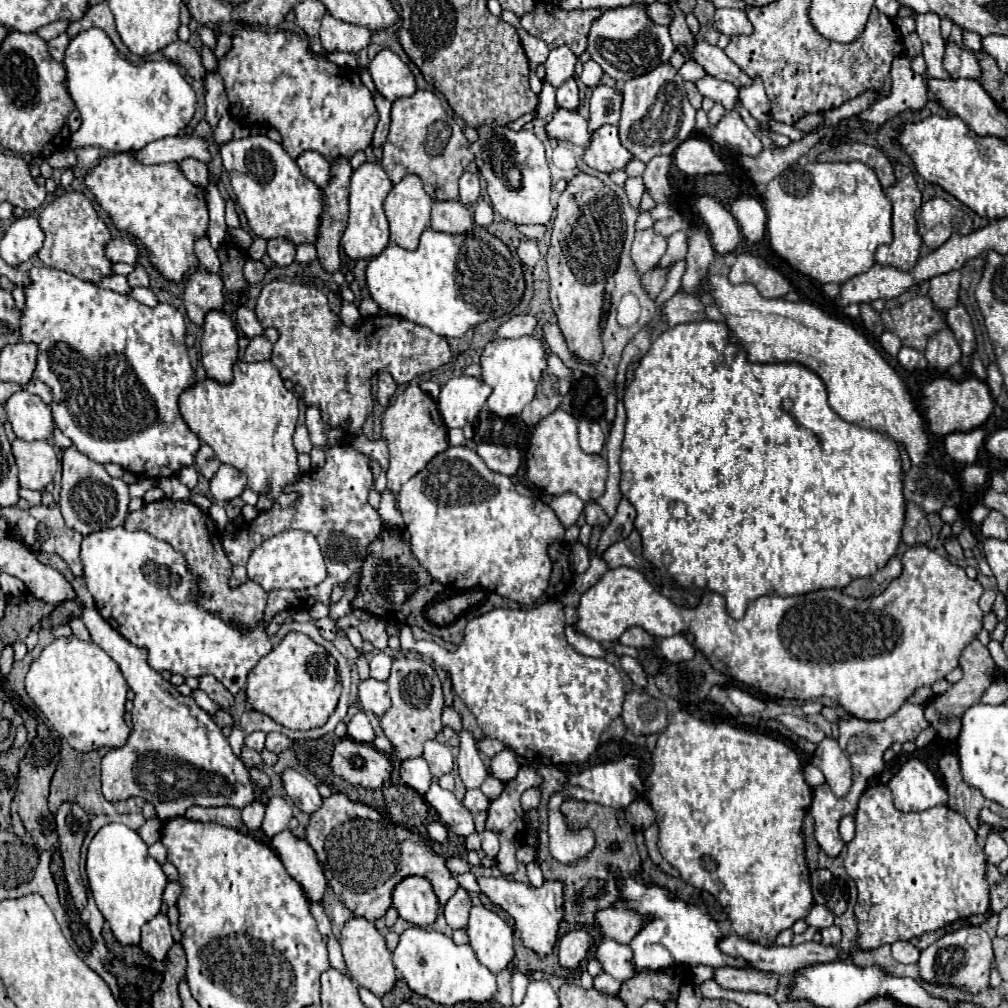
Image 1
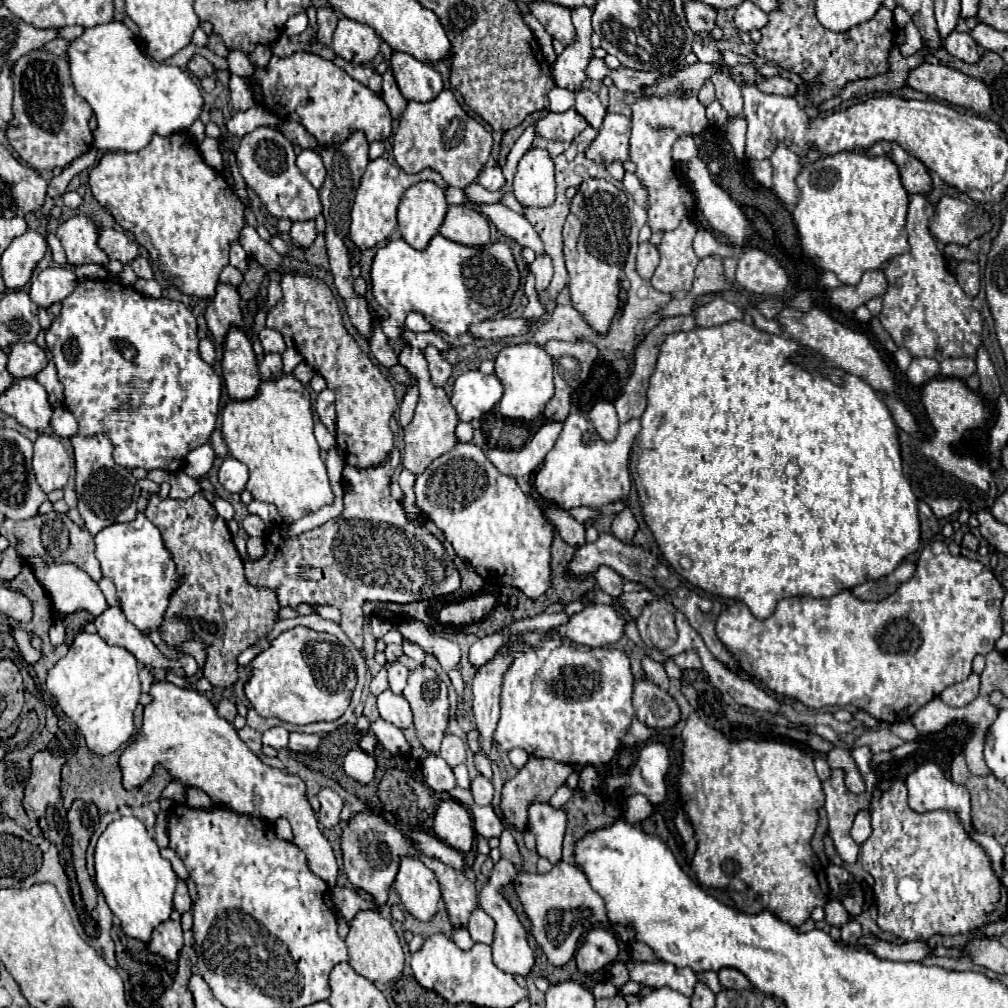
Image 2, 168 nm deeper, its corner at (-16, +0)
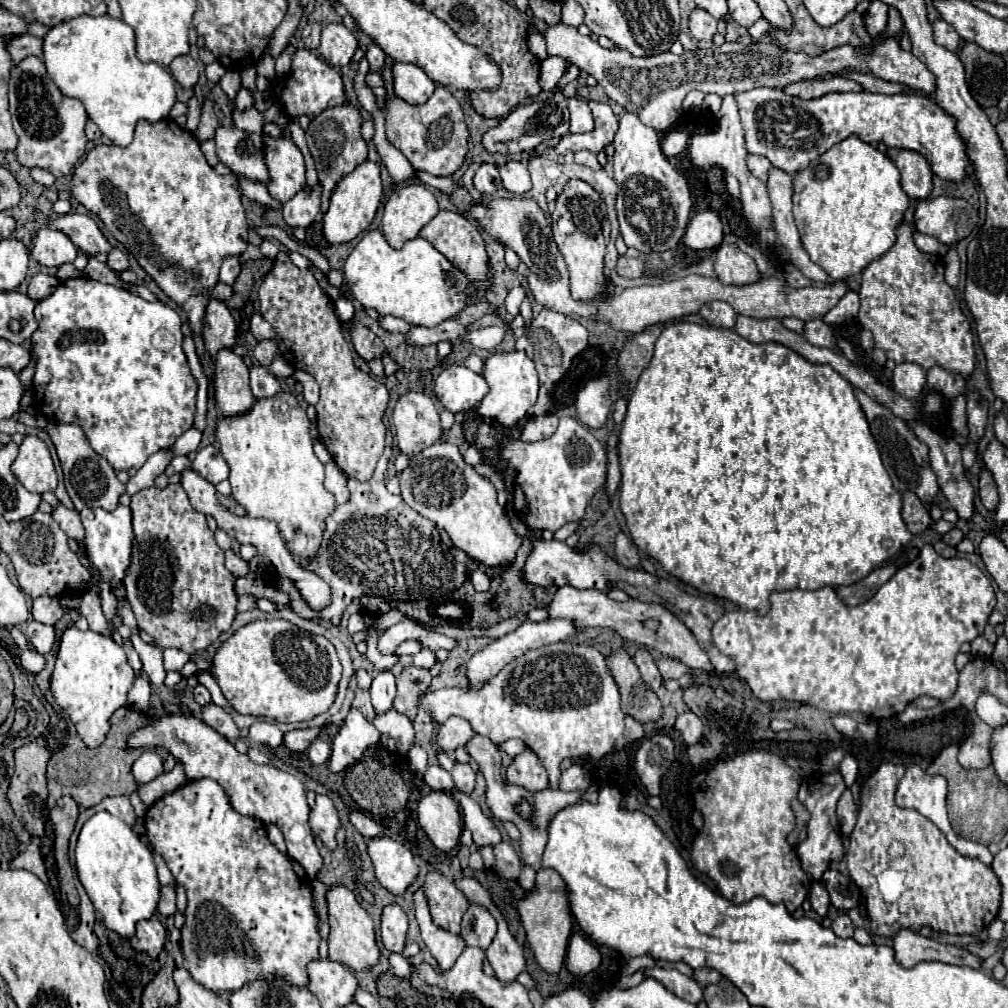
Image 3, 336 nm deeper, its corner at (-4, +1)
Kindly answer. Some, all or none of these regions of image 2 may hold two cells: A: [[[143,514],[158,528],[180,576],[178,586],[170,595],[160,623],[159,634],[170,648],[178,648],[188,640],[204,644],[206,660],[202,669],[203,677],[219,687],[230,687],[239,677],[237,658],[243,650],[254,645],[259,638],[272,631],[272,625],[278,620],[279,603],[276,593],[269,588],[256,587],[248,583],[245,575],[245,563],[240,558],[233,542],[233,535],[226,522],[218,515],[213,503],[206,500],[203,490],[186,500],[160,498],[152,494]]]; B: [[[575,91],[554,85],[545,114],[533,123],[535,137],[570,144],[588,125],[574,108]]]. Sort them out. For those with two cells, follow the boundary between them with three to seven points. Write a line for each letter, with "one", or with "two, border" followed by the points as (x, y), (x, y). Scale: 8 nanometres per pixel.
A: one
B: two, border (573, 107), (564, 111), (546, 112)

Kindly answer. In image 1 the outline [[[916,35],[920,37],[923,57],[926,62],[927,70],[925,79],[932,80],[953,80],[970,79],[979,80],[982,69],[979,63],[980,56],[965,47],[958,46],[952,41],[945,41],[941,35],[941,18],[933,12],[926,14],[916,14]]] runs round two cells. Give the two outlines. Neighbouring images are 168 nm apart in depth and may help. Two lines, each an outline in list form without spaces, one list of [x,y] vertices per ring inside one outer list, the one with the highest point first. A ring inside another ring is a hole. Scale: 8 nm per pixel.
[[[933,12],[916,14],[916,35],[920,37],[923,57],[927,70],[925,79],[948,80],[948,72],[943,67],[943,58],[947,41],[942,39],[941,18]]]
[[[947,41],[943,58],[943,67],[953,80],[979,80],[982,69],[980,56],[965,47]]]

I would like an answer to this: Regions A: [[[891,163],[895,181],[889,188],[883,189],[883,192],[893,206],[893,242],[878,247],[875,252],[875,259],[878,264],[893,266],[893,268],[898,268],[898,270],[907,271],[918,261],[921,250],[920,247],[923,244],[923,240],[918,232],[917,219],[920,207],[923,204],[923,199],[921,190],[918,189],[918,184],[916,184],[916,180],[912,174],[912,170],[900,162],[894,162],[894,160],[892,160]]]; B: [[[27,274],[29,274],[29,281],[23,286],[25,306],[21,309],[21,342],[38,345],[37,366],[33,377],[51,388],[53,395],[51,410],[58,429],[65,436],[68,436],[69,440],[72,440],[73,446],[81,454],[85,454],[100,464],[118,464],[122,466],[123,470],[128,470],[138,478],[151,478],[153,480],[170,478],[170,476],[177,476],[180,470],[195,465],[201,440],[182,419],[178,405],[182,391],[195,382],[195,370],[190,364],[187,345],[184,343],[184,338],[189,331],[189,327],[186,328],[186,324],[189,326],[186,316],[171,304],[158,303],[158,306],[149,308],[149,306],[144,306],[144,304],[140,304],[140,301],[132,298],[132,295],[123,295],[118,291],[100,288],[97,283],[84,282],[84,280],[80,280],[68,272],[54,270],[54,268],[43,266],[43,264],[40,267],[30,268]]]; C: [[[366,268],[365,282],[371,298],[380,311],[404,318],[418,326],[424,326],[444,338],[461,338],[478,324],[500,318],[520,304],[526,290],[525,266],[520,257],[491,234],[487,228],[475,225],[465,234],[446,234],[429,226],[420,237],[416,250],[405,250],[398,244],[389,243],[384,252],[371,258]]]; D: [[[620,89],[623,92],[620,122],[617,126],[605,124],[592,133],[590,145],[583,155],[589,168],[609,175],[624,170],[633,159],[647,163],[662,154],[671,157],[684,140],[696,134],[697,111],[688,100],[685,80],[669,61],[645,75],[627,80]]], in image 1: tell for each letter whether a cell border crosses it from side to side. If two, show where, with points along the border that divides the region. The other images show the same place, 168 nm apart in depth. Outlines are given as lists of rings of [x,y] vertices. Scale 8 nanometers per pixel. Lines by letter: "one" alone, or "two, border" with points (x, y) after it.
A: one
B: one
C: one
D: two, border (617, 126), (618, 137), (633, 158)

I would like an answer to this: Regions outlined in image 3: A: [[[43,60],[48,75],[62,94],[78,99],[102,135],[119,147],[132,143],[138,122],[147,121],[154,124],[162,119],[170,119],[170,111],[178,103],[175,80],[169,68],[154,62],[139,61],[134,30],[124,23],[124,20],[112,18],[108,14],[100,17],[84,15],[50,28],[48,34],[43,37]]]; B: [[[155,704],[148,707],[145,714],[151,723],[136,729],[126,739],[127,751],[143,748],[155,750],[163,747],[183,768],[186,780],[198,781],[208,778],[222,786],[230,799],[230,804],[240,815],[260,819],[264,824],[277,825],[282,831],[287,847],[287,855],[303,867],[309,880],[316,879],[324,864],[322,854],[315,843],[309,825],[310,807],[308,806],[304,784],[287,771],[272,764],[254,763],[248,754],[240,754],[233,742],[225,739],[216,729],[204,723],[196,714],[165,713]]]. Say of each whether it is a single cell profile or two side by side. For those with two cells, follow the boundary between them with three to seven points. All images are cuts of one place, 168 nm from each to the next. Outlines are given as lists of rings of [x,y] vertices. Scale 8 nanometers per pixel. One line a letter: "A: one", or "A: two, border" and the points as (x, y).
A: one
B: one

